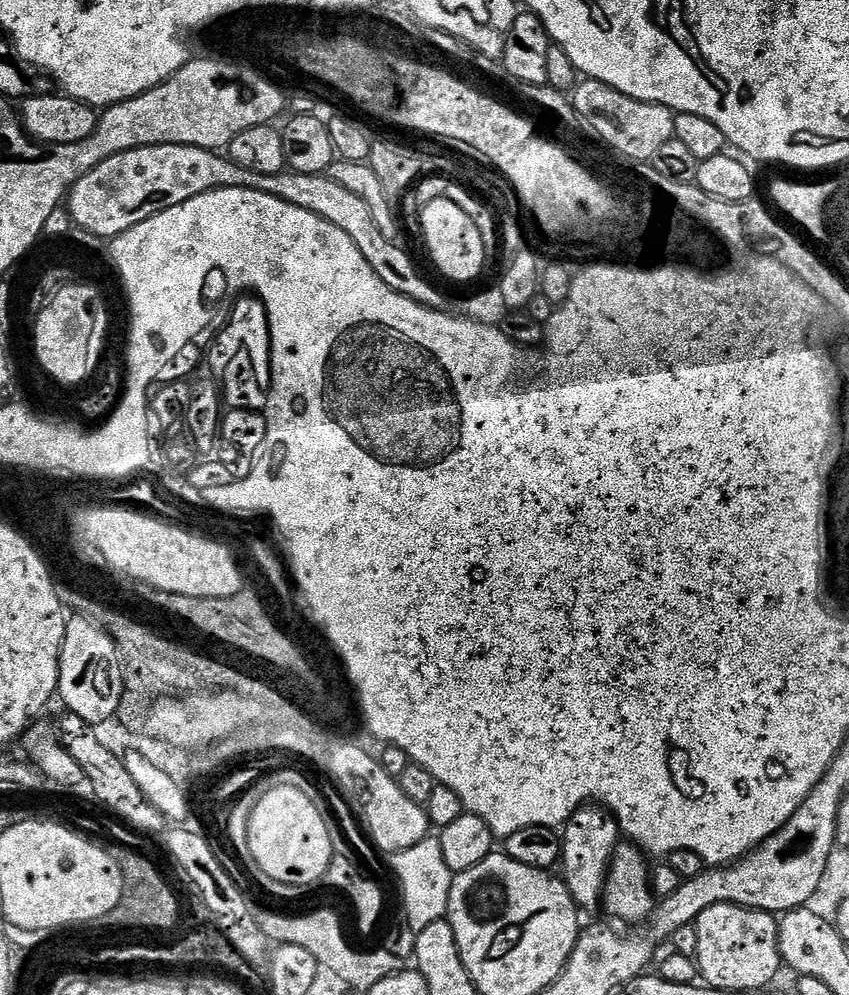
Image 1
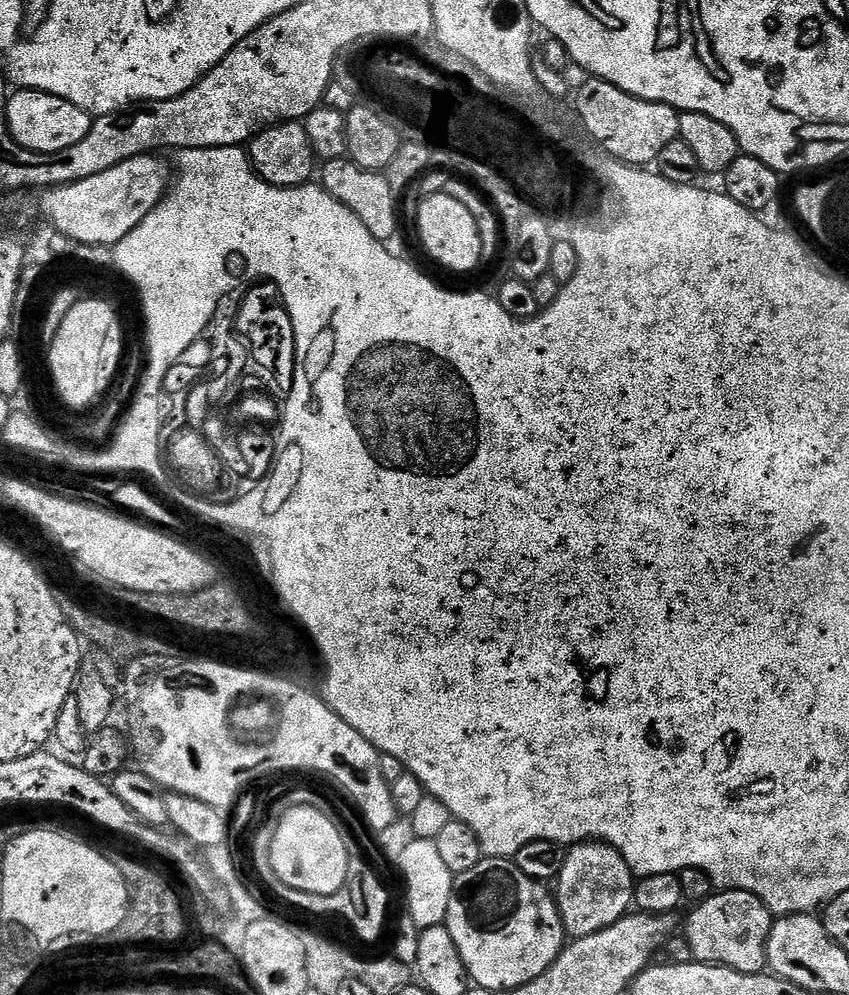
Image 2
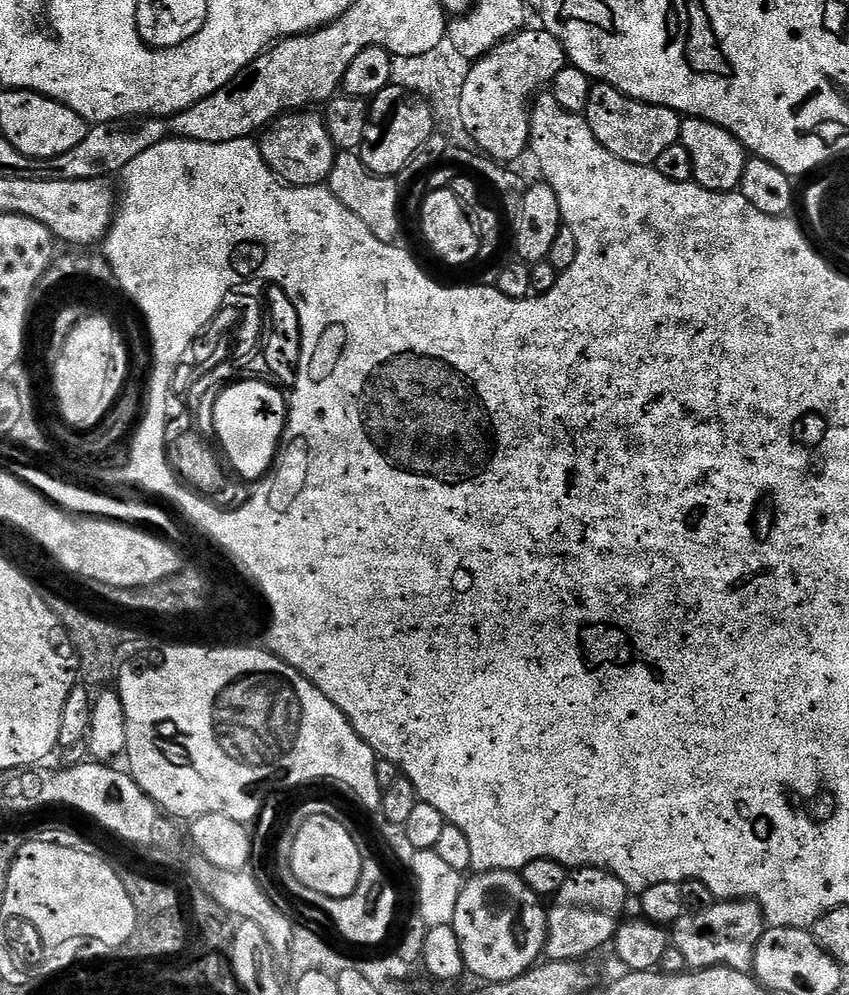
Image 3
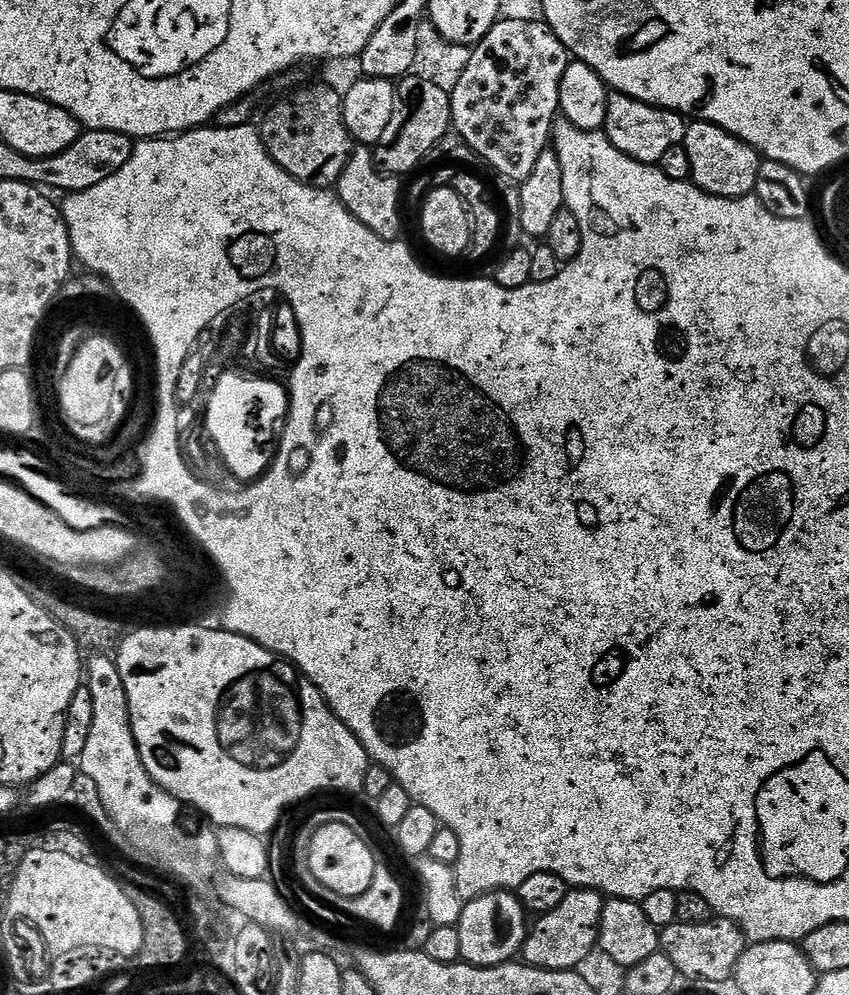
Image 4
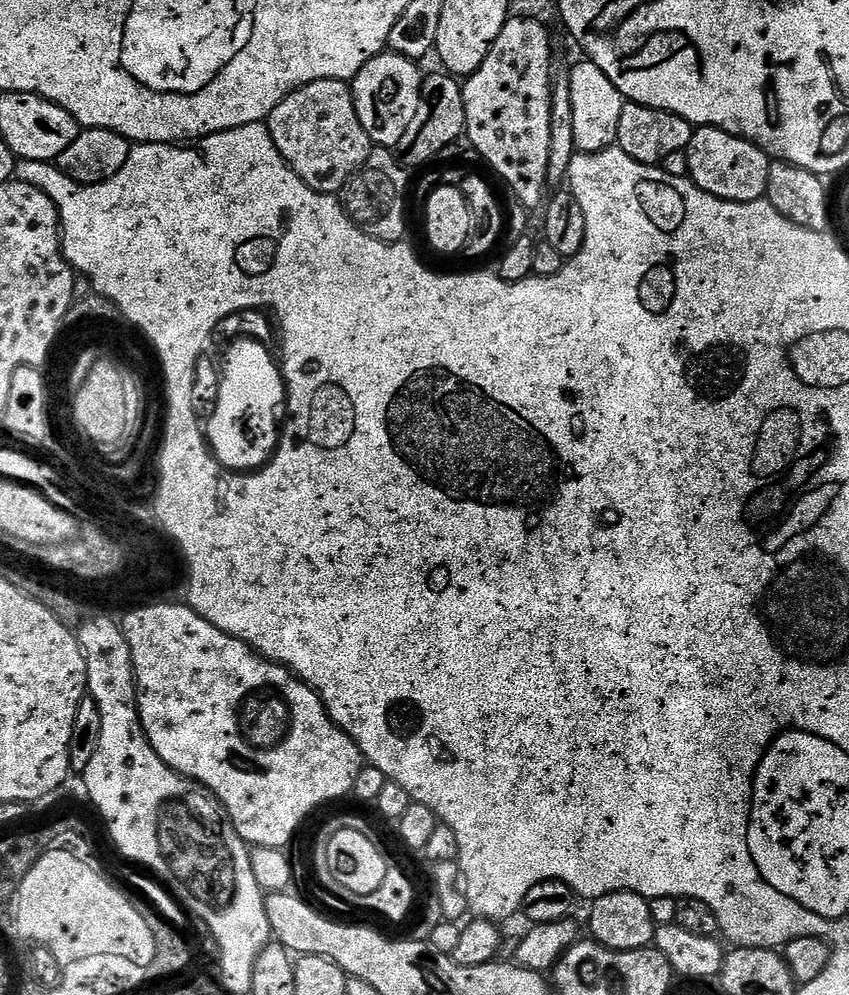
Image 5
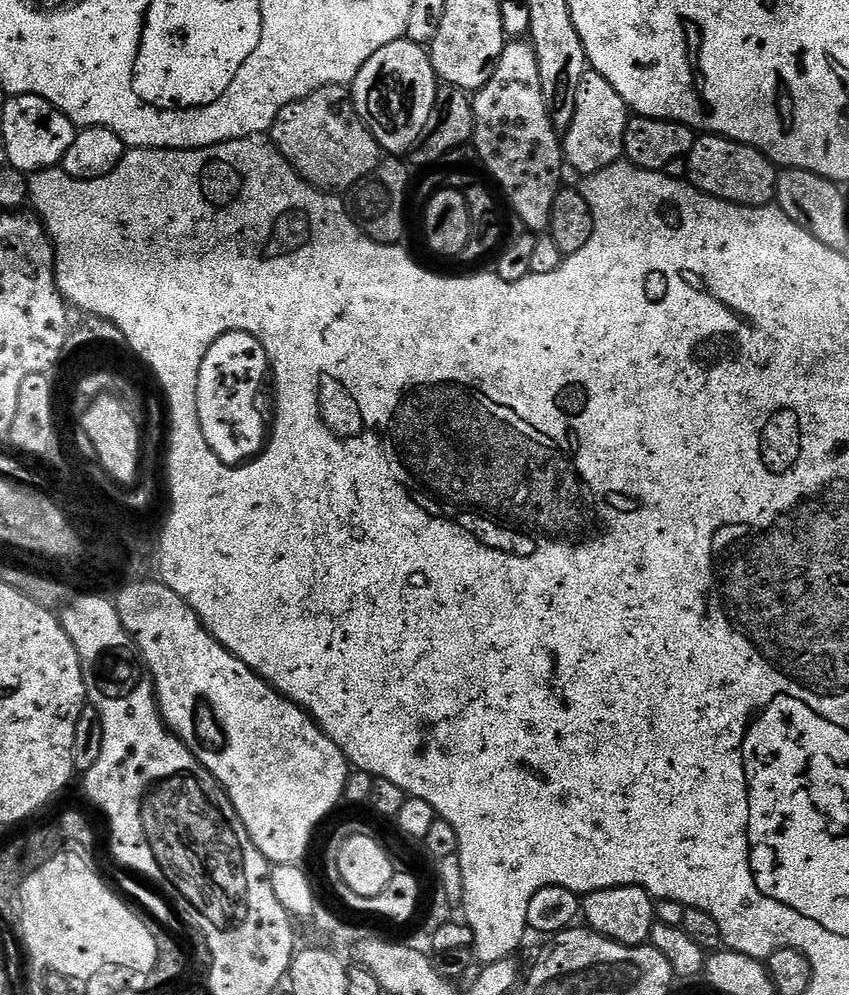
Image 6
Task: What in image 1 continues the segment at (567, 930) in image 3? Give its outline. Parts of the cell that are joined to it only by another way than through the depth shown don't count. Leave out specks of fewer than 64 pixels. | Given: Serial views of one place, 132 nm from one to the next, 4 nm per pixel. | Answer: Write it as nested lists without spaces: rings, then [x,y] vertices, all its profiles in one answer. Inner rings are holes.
[[[585,806],[579,808],[562,828],[560,858],[562,861],[562,879],[570,890],[577,908],[601,907],[604,898],[604,880],[608,877],[608,867],[614,850],[622,843],[620,824],[616,817],[603,806]]]

